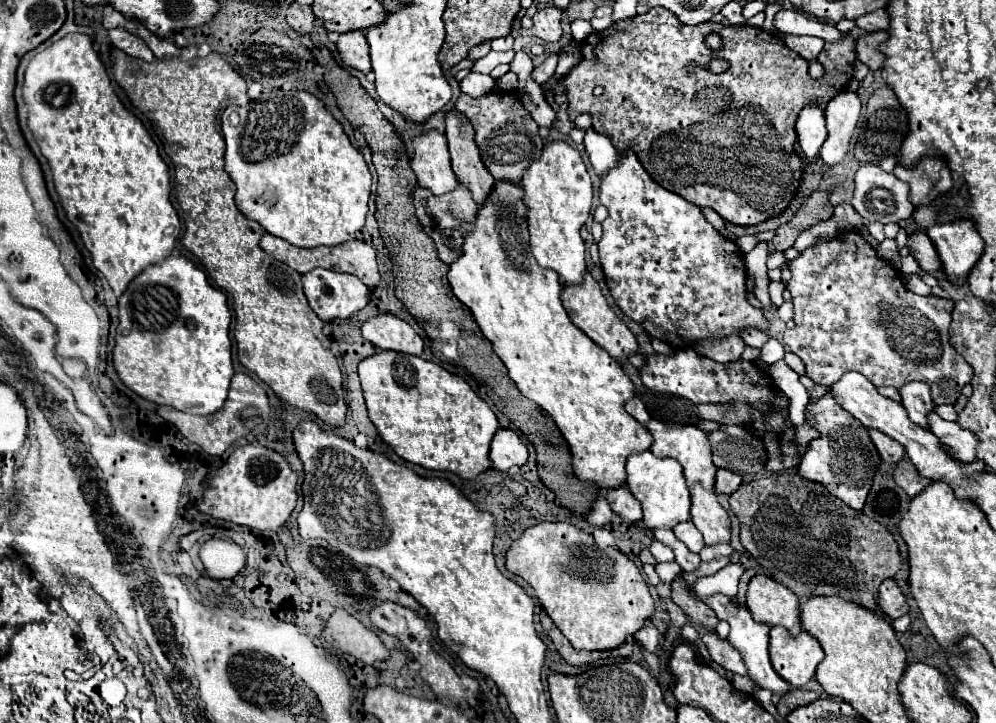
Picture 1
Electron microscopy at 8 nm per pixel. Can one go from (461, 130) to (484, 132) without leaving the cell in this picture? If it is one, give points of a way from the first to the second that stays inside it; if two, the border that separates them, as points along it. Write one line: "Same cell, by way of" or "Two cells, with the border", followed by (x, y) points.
Two cells, with the border (454, 109), (471, 123), (475, 131), (474, 139), (483, 164), (496, 181)

